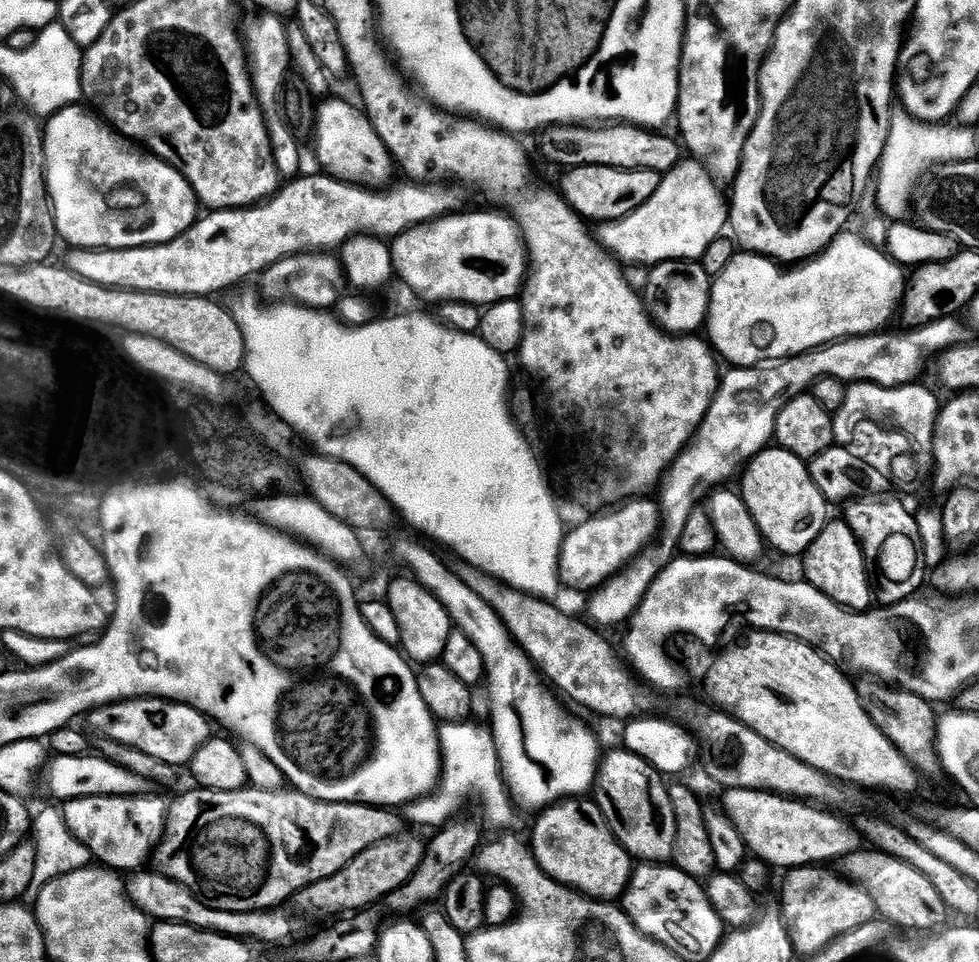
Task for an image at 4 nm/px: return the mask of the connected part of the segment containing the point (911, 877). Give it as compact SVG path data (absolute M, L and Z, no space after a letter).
M879 850L871 851L853 852L847 857L846 865L848 864L849 872L847 875L871 893L877 913L900 928L913 928L911 931L916 934L928 934L939 929L947 921L944 919L950 916L950 909L942 894L938 894L938 890L934 888L934 882L930 882L930 878L926 878L922 870L916 870L914 866L898 858Z

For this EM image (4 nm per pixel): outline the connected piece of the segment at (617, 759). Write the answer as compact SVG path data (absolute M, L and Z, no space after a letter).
M629 750L612 752L601 759L596 770L596 783L594 785L594 803L602 810L610 830L616 836L616 840L628 852L629 856L640 862L658 864L672 859L674 850L674 834L676 823L674 822L674 806L670 802L668 784L665 777L657 772L643 757Z

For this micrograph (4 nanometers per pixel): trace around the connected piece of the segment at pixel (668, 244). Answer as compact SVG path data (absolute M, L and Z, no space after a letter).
M695 158L685 159L674 170L663 173L660 178L658 190L654 190L652 197L638 210L630 215L623 216L620 220L614 220L603 225L600 232L599 243L617 261L625 265L639 264L651 266L660 264L663 260L691 260L693 262L703 261L708 247L720 236L720 231L725 231L730 220L730 208L726 198L719 193L718 186L708 176L708 171L701 166L700 161Z

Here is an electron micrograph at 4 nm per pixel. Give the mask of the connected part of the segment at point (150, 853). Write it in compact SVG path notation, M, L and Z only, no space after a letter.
M156 795L74 797L63 801L64 821L74 838L91 850L93 861L117 873L132 874L153 859L164 839L169 801Z

